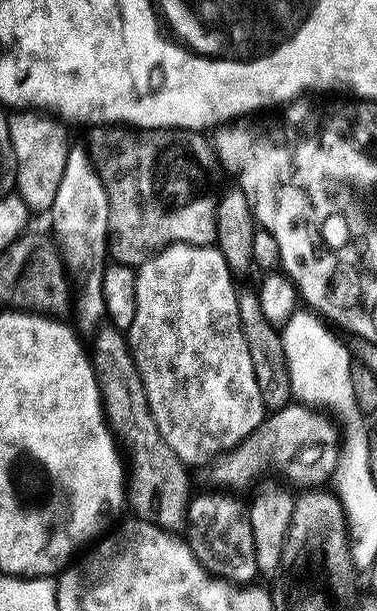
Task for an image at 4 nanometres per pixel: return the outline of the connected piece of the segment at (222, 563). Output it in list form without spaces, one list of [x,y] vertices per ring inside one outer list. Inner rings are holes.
[[[196,495],[191,501],[189,520],[190,543],[197,546],[198,555],[209,562],[212,573],[237,582],[251,582],[254,581],[251,579],[256,579],[253,528],[250,525],[248,509],[244,505],[223,496]]]

